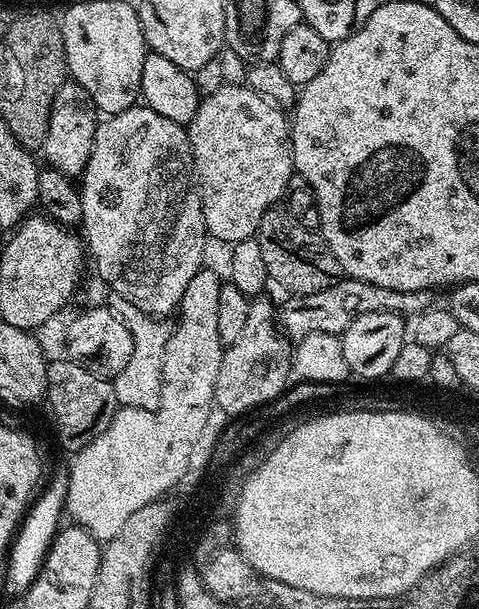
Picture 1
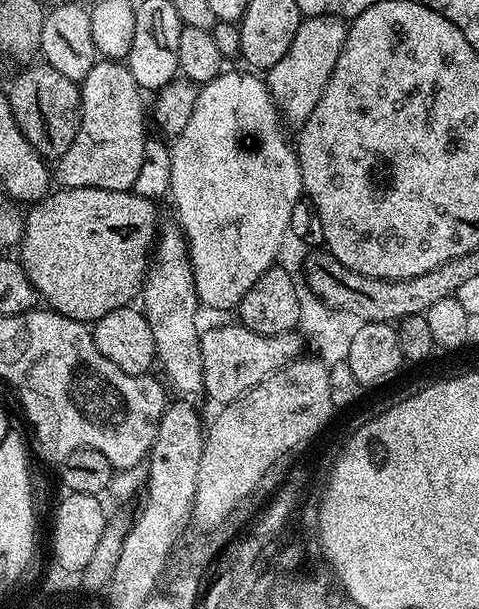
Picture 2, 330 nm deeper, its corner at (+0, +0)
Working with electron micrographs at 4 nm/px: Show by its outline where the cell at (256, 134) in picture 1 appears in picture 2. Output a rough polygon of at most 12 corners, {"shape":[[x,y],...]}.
{"shape":[[339,16],[301,19],[267,69],[289,125],[310,118],[346,42]]}

